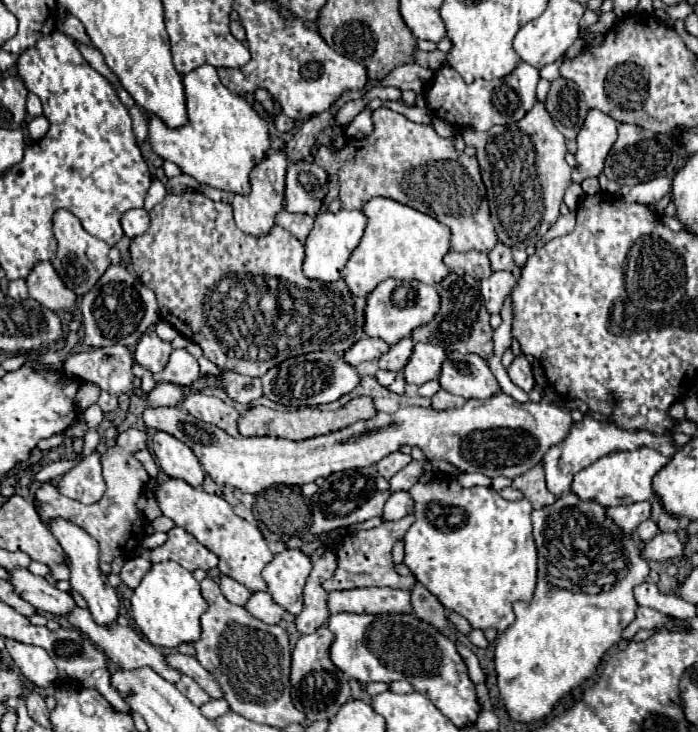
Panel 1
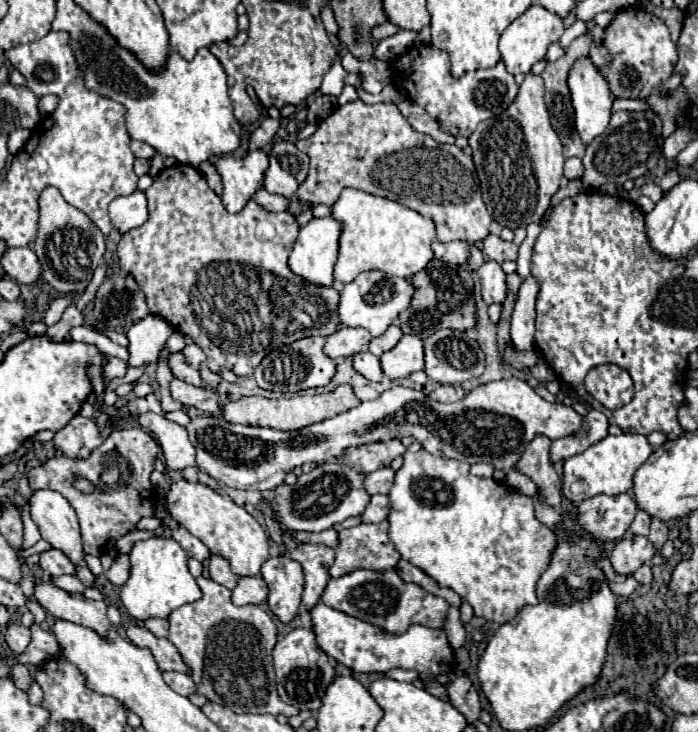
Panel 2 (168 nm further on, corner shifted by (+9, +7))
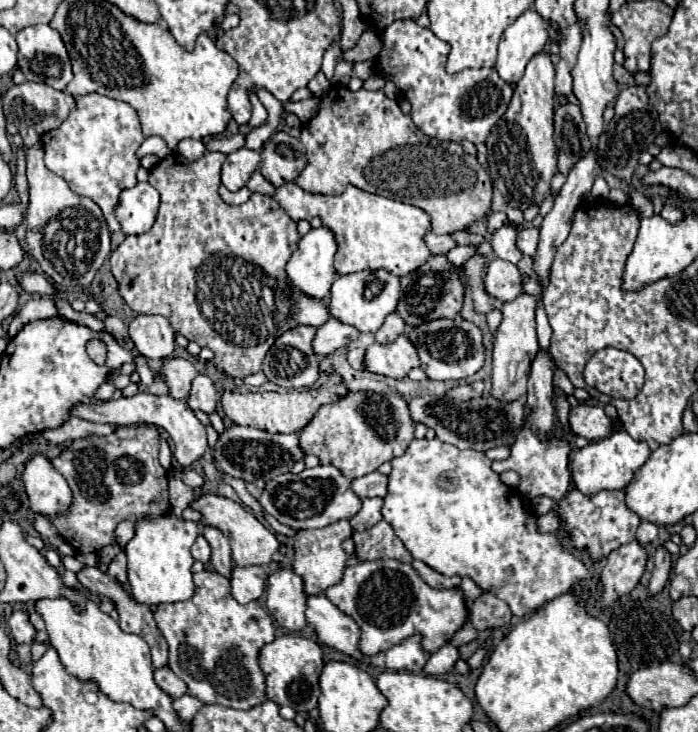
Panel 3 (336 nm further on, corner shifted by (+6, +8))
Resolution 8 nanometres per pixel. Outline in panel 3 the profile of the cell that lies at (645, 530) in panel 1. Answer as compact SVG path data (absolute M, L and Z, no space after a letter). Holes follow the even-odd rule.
M641 521L639 529L637 529L637 537L635 537L641 545L651 545L657 541L657 525L649 523L649 521Z

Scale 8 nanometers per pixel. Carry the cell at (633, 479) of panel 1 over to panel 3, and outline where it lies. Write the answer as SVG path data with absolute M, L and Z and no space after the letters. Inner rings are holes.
M617 431L611 437L605 437L589 447L575 449L571 455L571 473L573 483L583 495L595 495L603 489L625 489L633 479L635 471L649 459L651 449L645 441L635 441L627 431Z

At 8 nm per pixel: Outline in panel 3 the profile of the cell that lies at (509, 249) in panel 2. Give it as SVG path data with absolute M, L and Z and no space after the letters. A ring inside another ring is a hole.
M529 227L529 229L519 231L519 235L517 235L517 247L525 255L535 255L537 243L539 243L539 227Z

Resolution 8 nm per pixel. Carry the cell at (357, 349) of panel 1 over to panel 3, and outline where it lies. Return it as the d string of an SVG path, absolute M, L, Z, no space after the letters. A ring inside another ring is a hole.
M329 317L325 325L317 327L315 339L313 339L313 351L319 357L331 355L335 349L339 347L347 347L353 341L359 339L359 331L353 329L351 325L345 325L341 321L337 321L335 317Z

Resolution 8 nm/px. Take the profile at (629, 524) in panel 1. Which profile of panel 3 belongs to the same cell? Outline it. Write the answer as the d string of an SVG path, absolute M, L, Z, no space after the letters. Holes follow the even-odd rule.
M571 489L561 501L557 501L553 513L563 523L569 545L583 551L583 555L591 561L601 561L617 547L631 543L635 539L637 525L641 523L641 519L625 505L625 491L601 491L589 497L579 489Z

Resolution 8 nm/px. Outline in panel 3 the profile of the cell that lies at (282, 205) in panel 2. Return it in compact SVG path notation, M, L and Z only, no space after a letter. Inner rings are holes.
M257 169L257 171L253 171L253 175L251 175L251 179L247 181L247 187L251 189L251 191L257 191L257 193L261 193L261 195L273 195L273 185L261 175L261 171Z

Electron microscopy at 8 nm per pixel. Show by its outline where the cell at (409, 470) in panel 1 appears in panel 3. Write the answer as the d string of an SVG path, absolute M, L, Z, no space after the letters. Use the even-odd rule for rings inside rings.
M379 471L367 473L363 477L357 477L351 481L351 489L361 497L385 497L387 493L387 477Z

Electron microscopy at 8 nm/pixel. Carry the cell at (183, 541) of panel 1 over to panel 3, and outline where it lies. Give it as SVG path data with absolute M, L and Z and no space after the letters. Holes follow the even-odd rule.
M199 535L197 541L193 543L193 547L191 547L191 555L193 555L195 561L201 561L201 563L207 563L207 561L209 561L209 557L211 557L211 549L209 549L209 543L205 541L203 535Z

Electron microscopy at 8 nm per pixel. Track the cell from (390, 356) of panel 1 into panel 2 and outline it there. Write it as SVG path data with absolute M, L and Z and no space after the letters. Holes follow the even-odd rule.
M392 324L382 336L372 338L372 342L370 342L370 352L376 354L376 356L382 356L384 352L392 350L392 348L400 342L400 338L402 338L402 330L400 330L400 326Z

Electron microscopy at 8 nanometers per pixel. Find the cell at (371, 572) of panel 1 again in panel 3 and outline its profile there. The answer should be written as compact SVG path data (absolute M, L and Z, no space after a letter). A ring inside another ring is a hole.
M379 521L375 527L353 533L353 541L357 547L357 559L359 561L371 561L371 559L397 559L411 563L411 553L403 547L401 539L393 533L391 525L387 521Z

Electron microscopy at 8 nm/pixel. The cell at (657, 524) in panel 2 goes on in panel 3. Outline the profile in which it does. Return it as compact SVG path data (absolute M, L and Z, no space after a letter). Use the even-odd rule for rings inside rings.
M657 547L657 551L655 551L655 569L653 569L651 581L647 585L651 595L657 595L665 587L665 583L669 579L669 571L671 571L671 555L663 547Z

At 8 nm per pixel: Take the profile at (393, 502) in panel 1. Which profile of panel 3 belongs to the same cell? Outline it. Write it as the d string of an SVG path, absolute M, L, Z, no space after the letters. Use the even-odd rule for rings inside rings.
M373 497L373 499L363 499L363 505L359 509L359 513L355 517L351 517L351 527L353 531L365 531L369 527L373 527L375 523L379 523L381 517L381 499Z

